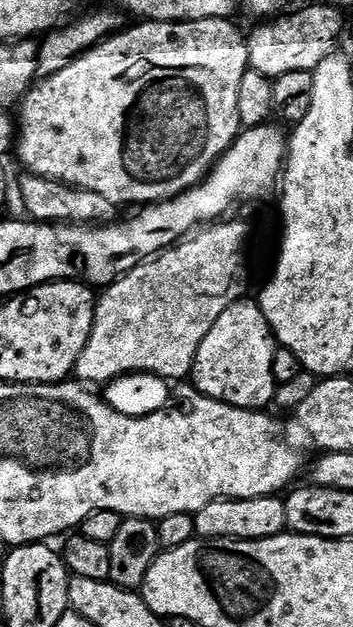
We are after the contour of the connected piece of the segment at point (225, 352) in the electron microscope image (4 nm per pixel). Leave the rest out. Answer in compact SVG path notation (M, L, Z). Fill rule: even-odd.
M233 300L218 315L214 327L202 339L198 355L192 361L191 384L202 395L243 409L267 410L276 400L274 355L278 342L262 315L259 304Z

